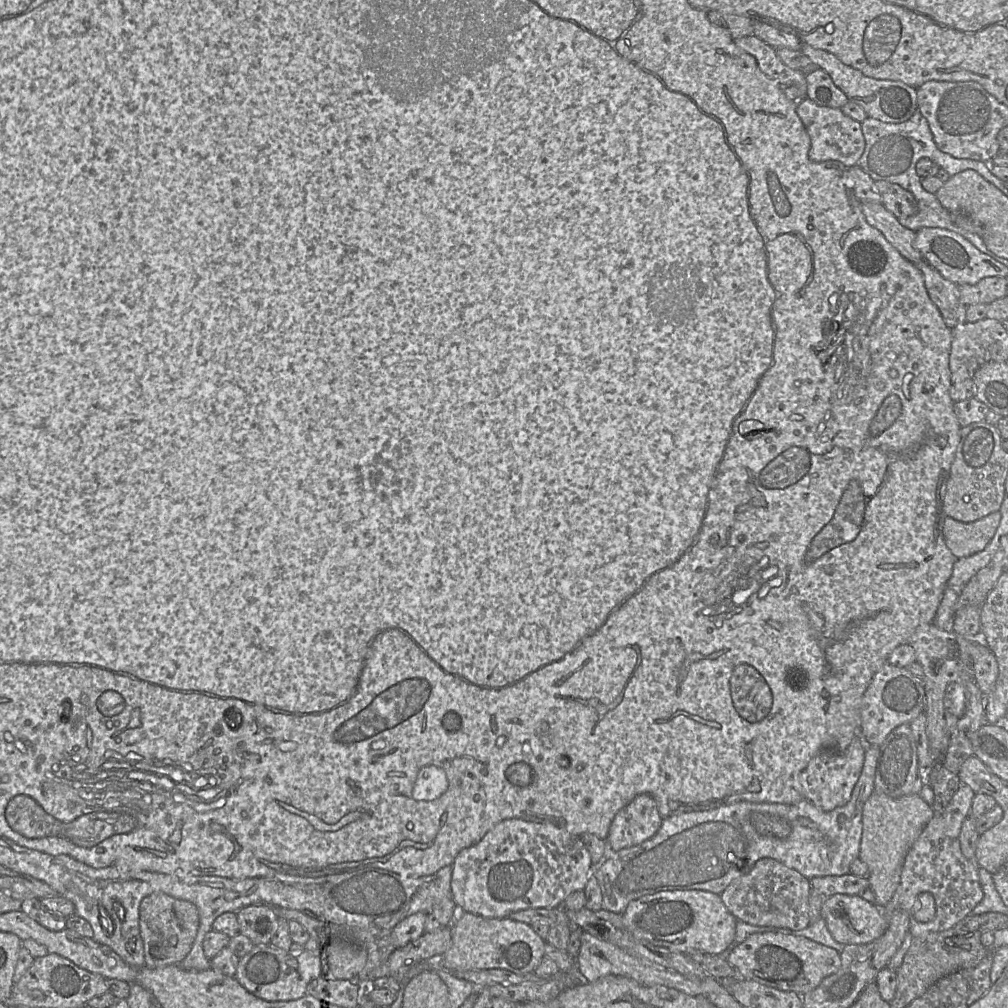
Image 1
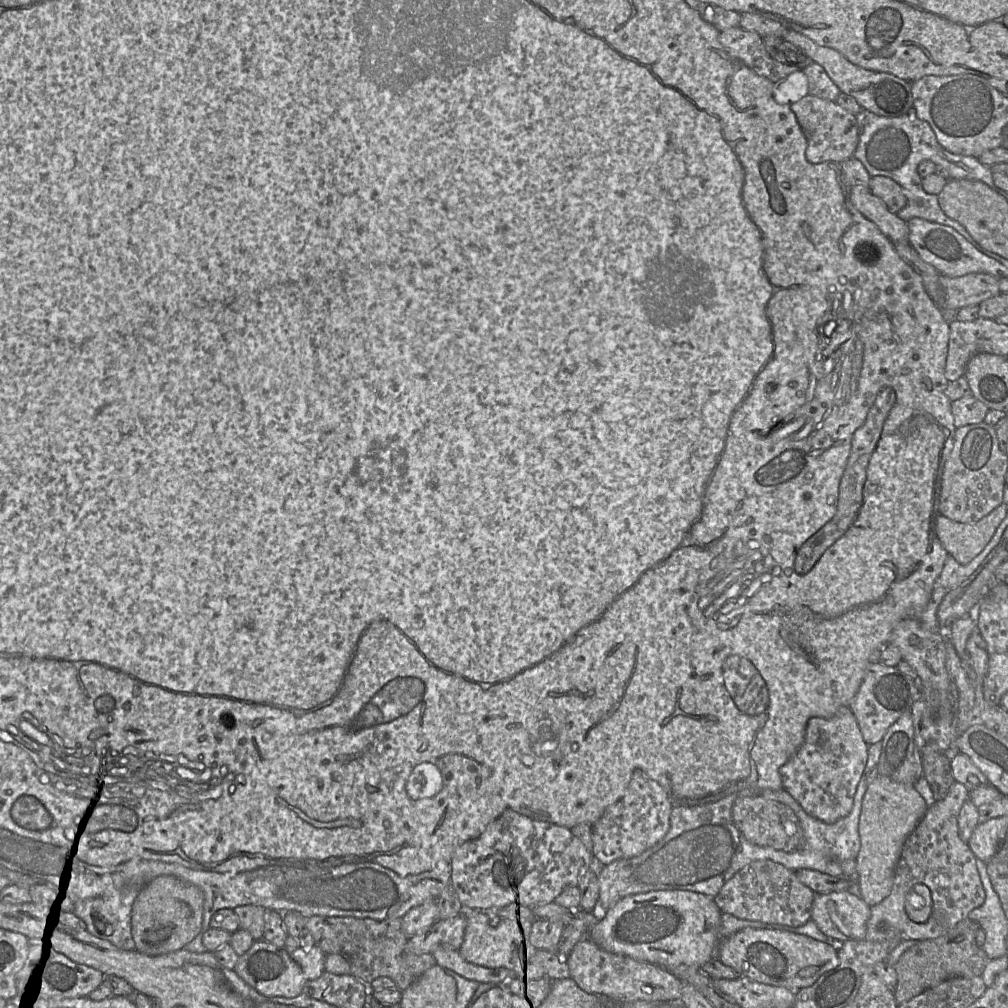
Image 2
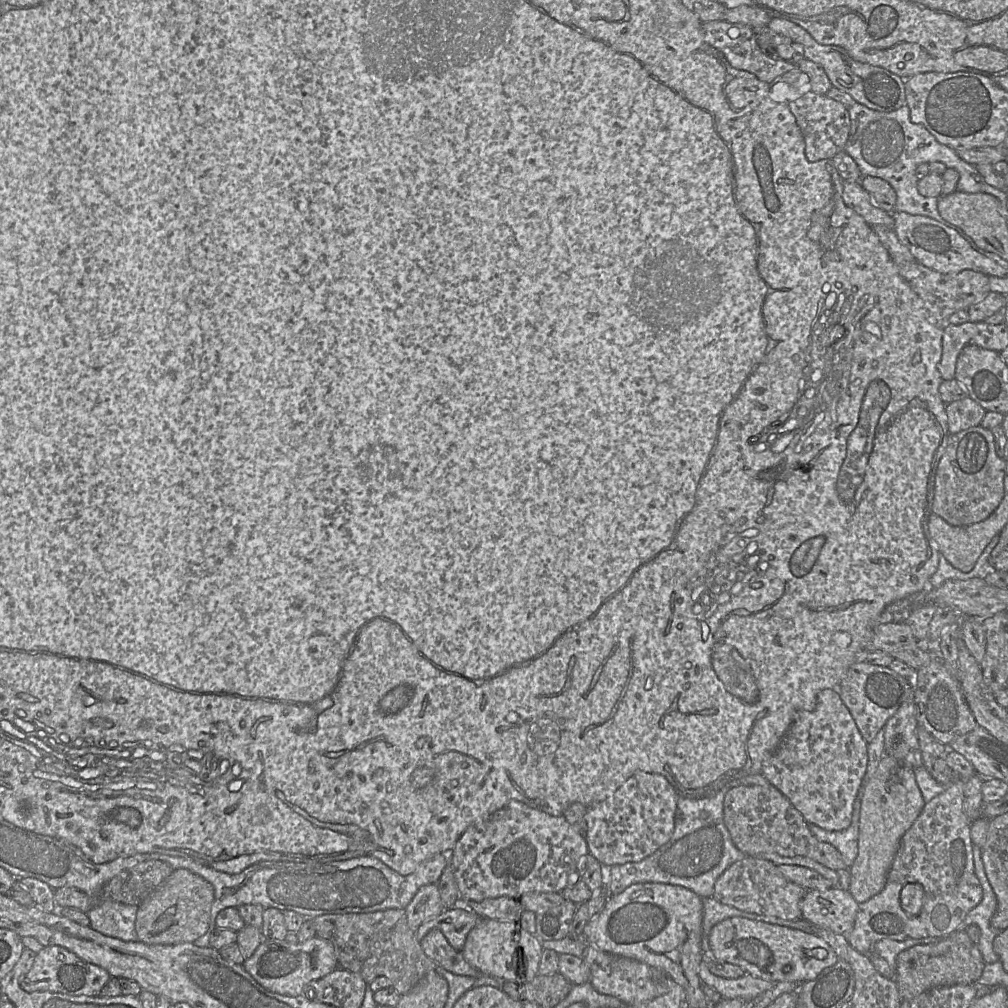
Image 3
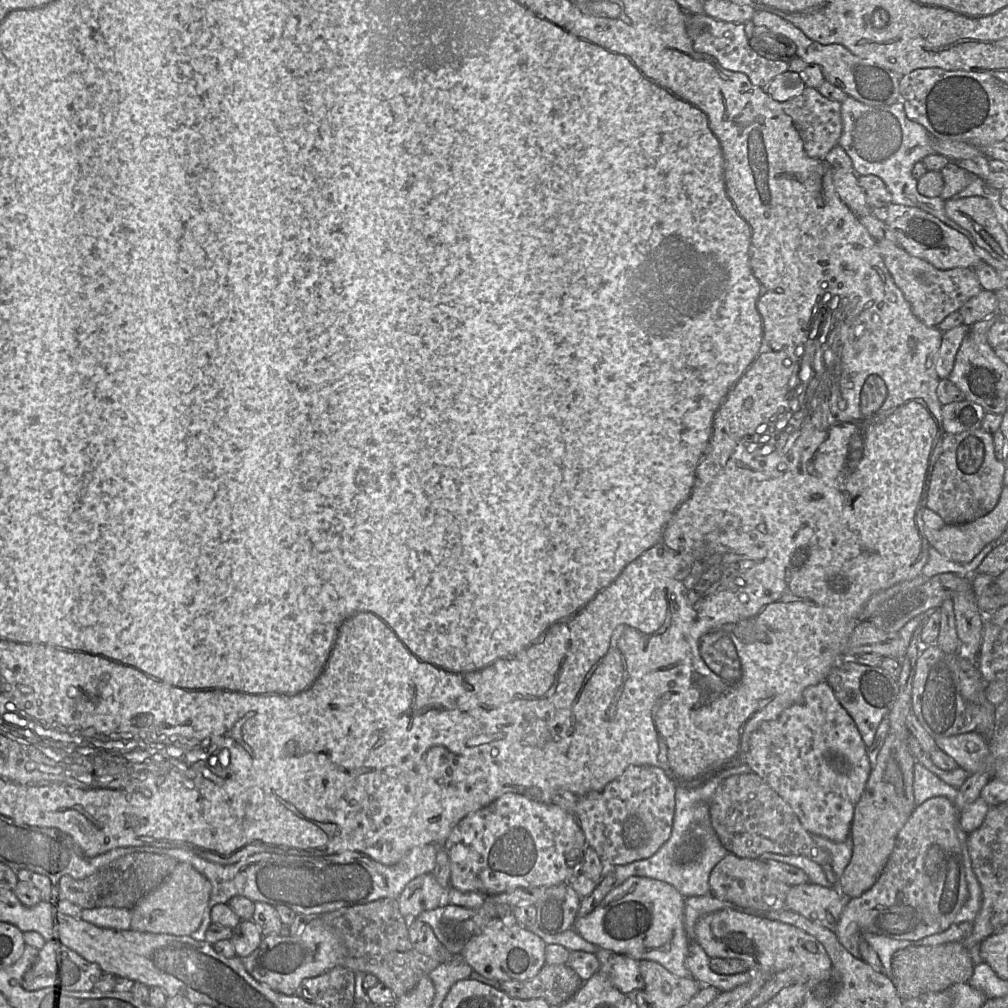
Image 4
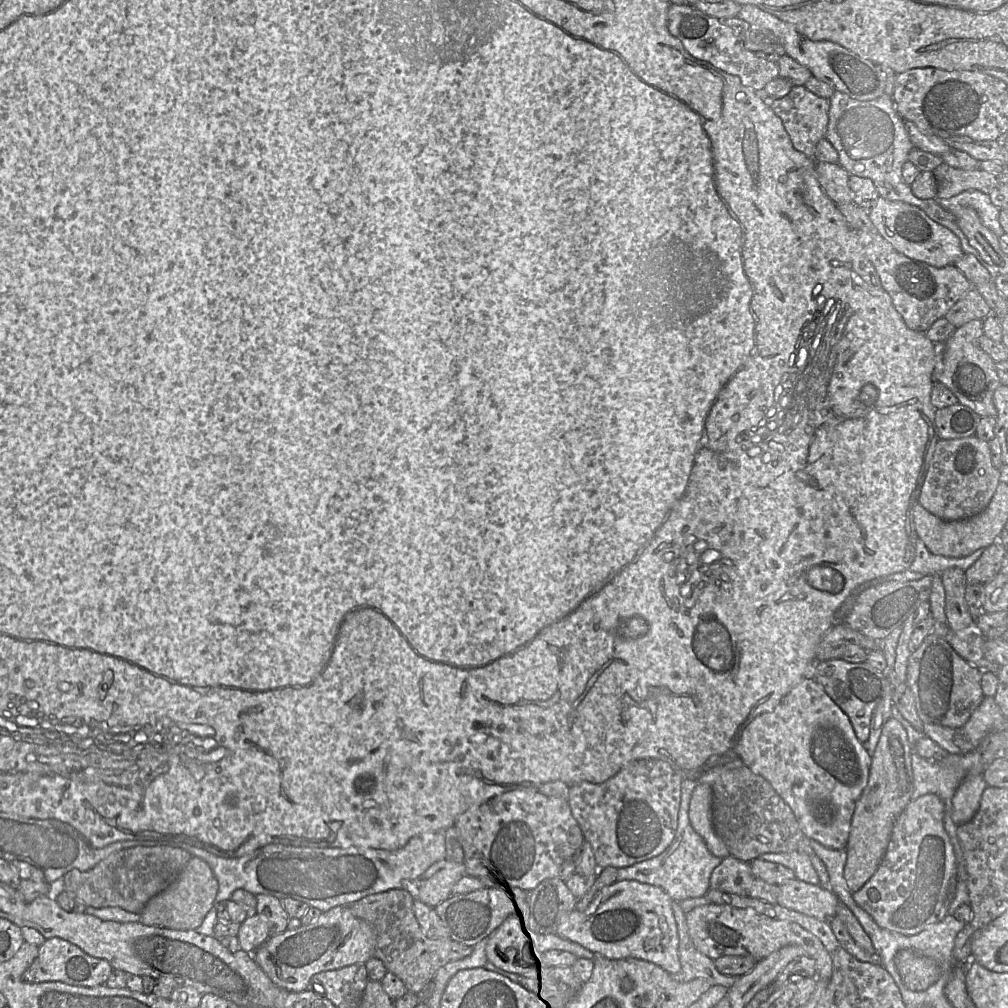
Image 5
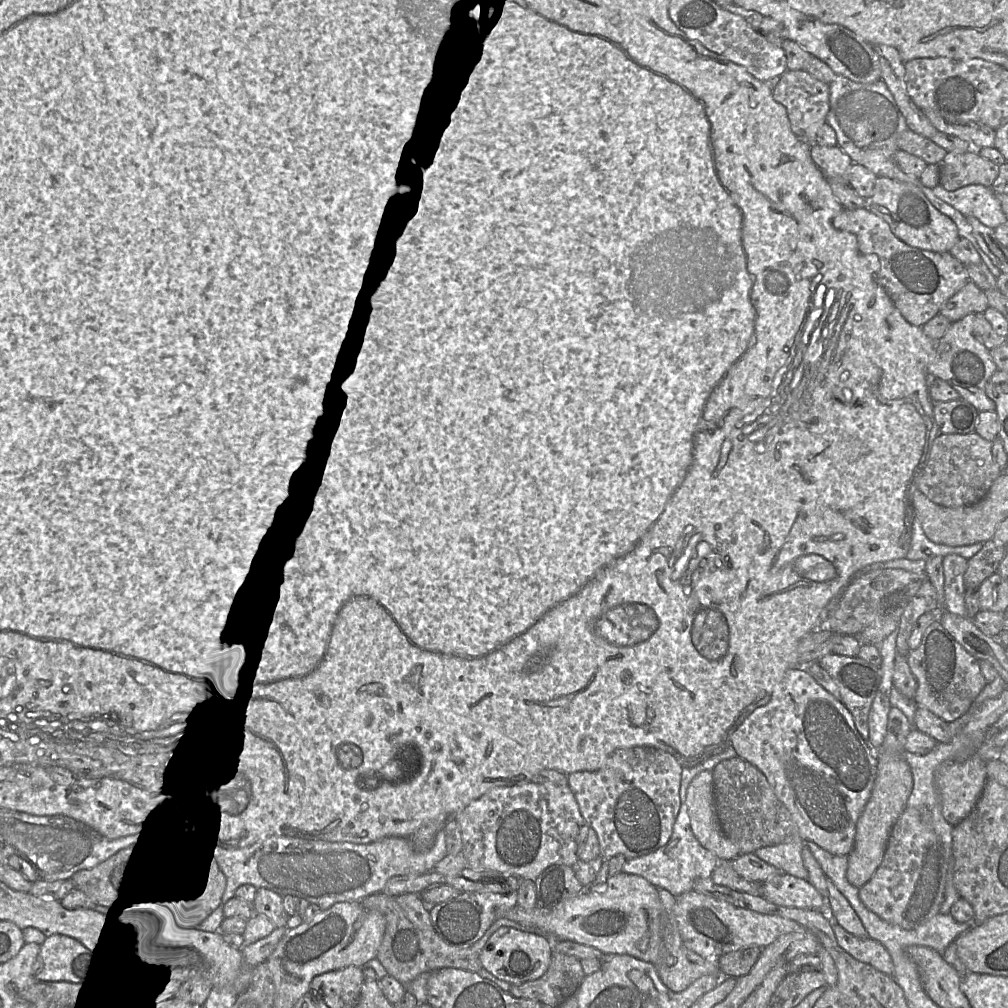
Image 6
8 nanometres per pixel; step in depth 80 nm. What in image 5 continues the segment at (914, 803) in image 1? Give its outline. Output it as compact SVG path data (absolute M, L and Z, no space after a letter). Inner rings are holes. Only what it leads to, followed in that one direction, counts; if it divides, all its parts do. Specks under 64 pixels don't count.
M890 718L883 727L872 756L868 783L857 801L852 816L846 846L847 861L844 867L844 878L852 896L876 872L886 853L894 823L911 801L912 754L912 746L905 727L898 719Z

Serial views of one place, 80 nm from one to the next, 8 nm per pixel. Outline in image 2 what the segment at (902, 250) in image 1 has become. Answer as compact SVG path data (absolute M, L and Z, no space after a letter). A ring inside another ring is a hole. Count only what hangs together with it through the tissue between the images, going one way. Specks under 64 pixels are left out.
M854 186L850 188L850 201L853 206L893 243L908 243L909 229L903 221L887 208L886 204L869 188Z

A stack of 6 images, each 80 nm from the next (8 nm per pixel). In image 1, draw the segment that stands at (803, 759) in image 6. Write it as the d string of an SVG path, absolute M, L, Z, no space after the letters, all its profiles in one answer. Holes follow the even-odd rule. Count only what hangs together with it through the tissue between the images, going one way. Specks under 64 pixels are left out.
M856 736L844 751L825 750L813 757L799 778L805 800L825 812L845 805L860 777L865 753L866 746L862 737Z

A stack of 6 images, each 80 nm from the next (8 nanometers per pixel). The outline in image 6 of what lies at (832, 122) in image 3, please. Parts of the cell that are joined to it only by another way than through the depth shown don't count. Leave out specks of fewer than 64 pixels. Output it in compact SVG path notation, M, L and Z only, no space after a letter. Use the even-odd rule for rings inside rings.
M786 70L771 81L773 98L786 109L793 133L804 142L816 143L820 127L826 123L829 111L829 85L818 80L805 70Z

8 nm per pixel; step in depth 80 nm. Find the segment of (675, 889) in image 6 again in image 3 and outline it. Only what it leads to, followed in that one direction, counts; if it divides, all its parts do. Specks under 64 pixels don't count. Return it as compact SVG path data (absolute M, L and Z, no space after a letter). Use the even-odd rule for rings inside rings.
M723 787L715 795L705 798L679 796L675 812L674 831L666 844L662 845L653 854L639 862L627 862L625 864L605 867L605 886L609 896L621 893L632 884L651 882L683 886L693 891L701 898L713 897L714 884L719 876L734 862L746 857L751 857L741 852L735 846L724 824L723 802L727 791L727 787Z

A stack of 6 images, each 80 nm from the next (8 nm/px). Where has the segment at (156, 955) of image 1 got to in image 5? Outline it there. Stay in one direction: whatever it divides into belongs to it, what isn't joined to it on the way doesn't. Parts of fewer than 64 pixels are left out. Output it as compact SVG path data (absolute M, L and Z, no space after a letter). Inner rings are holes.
M192 857L179 877L163 892L148 901L140 913L140 922L146 926L174 930L197 930L210 910L216 908L219 883L209 864Z

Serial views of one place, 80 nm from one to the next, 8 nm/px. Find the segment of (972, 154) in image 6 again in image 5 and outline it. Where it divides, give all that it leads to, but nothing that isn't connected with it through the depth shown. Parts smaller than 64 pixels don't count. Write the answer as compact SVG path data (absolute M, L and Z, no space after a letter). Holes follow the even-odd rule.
M942 163L934 170L938 184L936 198L949 199L967 190L980 190L990 193L1000 183L1002 174L987 172L981 168L976 170L963 170Z

